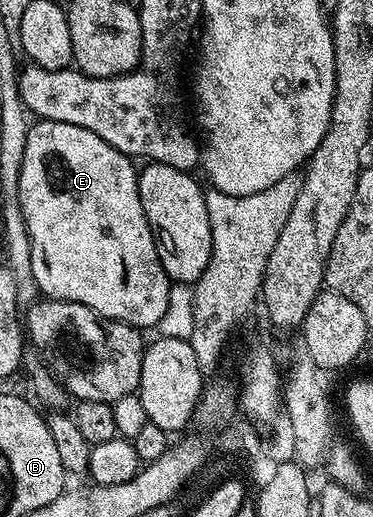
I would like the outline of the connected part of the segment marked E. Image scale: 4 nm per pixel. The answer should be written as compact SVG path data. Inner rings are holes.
M36 121L25 140L18 204L28 228L32 276L40 295L85 304L103 318L117 318L136 328L155 328L165 314L172 283L163 271L155 247L155 231L147 223L134 164L128 155L101 140L101 136L77 124Z

